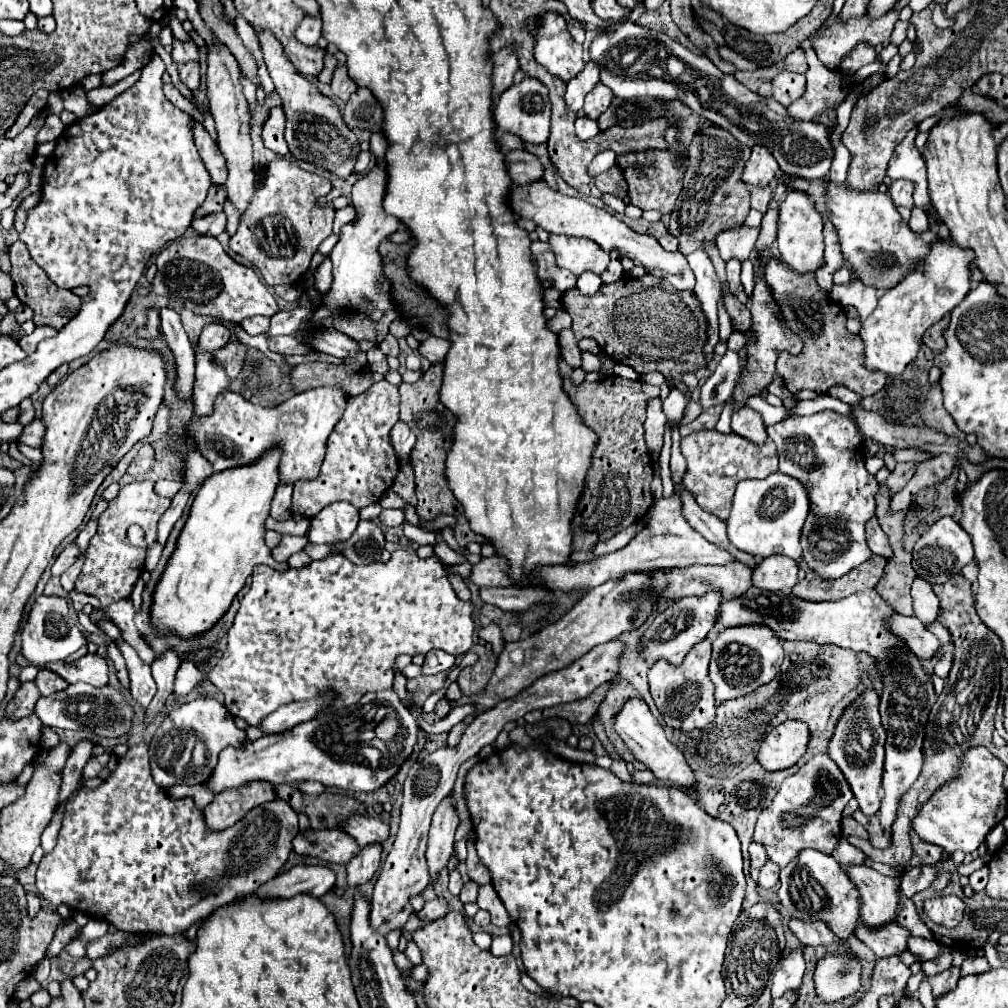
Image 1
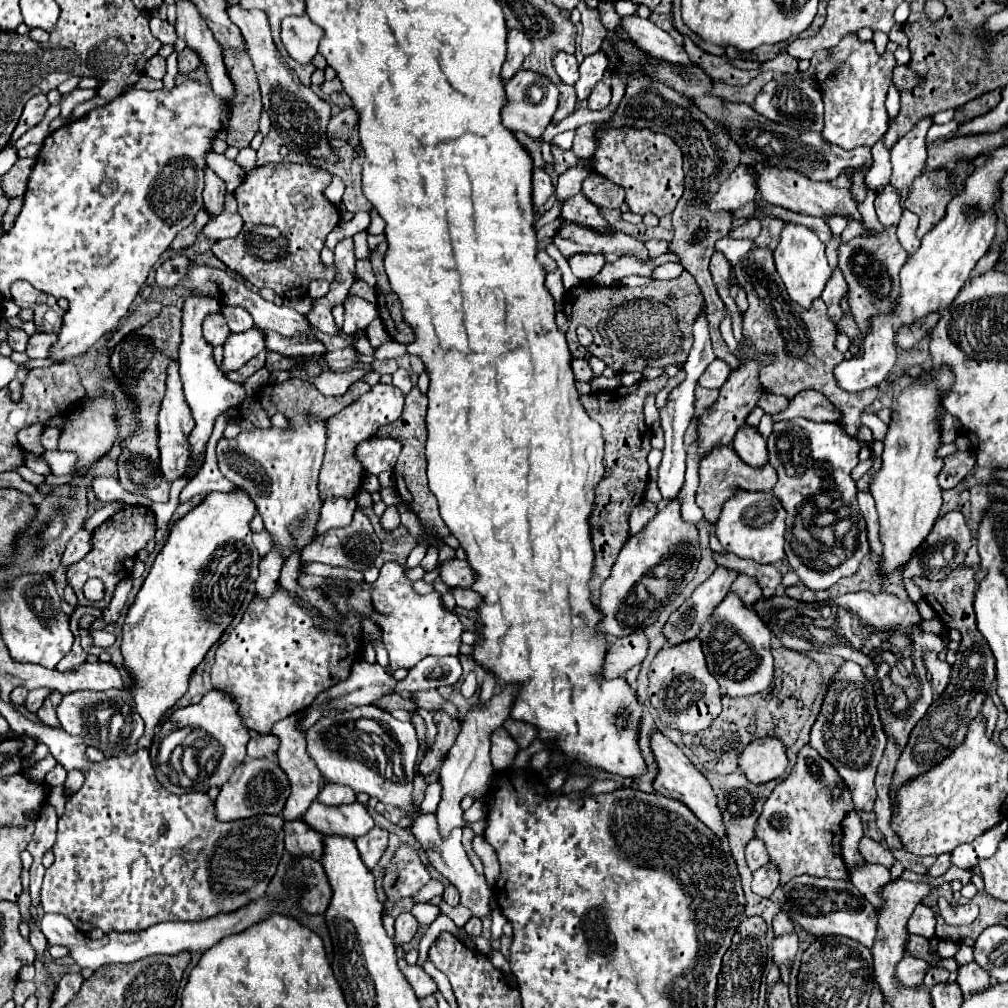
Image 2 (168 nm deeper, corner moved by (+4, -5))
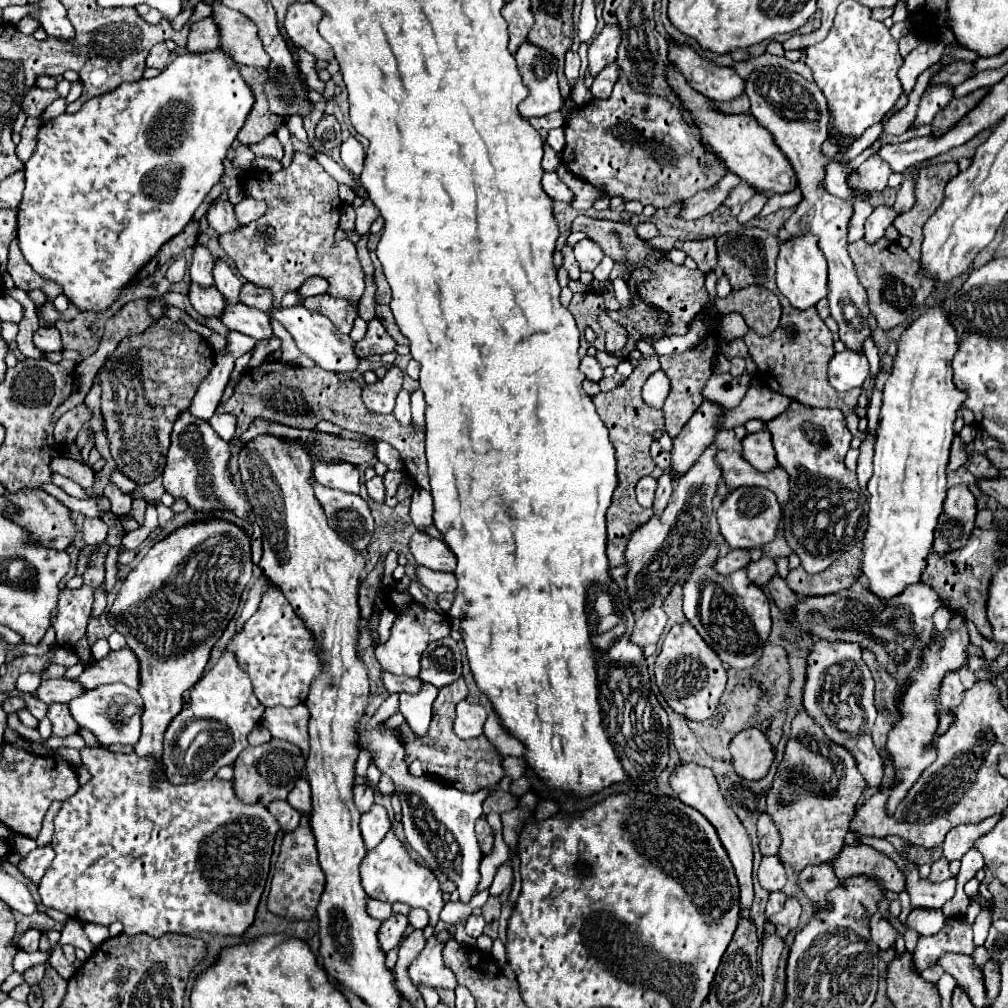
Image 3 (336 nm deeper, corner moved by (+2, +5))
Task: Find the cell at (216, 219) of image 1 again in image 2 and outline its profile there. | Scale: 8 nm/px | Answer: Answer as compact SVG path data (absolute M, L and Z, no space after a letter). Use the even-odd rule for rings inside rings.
M218 214L212 216L210 222L204 226L202 234L210 240L222 240L222 238L232 238L242 230L242 218L238 214Z

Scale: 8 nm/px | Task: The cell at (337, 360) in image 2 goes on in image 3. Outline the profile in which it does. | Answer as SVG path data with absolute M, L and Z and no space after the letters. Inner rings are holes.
M370 320L366 336L360 342L356 342L356 354L360 354L360 358L368 358L374 354L388 354L394 350L394 346L396 342L388 338L384 326L380 326L378 320Z

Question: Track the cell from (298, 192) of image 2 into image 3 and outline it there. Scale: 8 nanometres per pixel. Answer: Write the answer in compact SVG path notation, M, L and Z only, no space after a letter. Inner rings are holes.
M294 152L292 164L286 170L276 174L262 170L244 174L242 188L248 196L266 200L268 210L262 218L242 226L238 232L222 234L220 244L248 282L272 292L272 308L280 308L282 296L298 290L310 276L322 276L328 280L330 296L348 298L358 306L364 292L364 272L356 256L356 246L350 240L334 240L340 220L338 182L316 158L306 152Z

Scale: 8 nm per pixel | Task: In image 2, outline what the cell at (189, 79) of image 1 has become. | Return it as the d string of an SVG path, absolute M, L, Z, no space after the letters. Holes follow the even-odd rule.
M184 48L180 54L178 54L178 70L180 74L190 74L194 72L202 62L198 60L196 52L192 48Z

